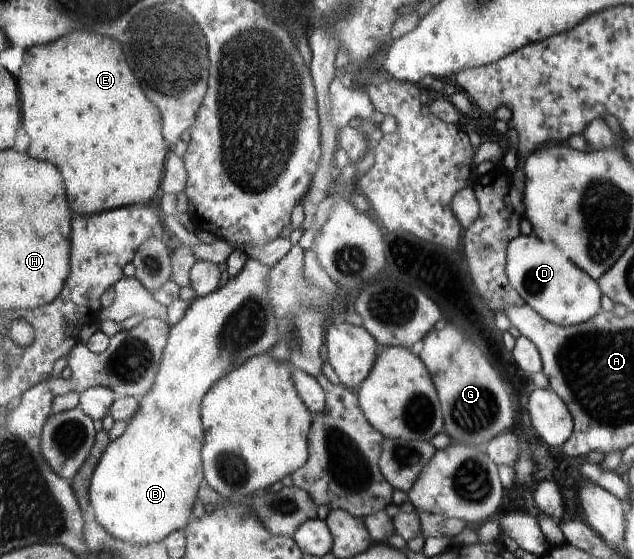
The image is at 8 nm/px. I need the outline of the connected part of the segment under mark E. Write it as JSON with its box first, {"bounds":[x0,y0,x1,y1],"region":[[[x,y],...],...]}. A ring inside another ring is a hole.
{"bounds":[17,31,168,215],"region":[[[83,31],[69,33],[65,39],[57,39],[57,47],[49,43],[49,47],[33,47],[33,51],[27,51],[17,79],[23,83],[21,115],[25,115],[25,123],[21,125],[31,141],[27,153],[61,167],[65,187],[69,187],[69,203],[73,203],[75,213],[93,215],[120,207],[145,205],[145,201],[159,191],[163,165],[167,165],[165,155],[168,155],[164,135],[161,135],[163,116],[159,115],[160,108],[143,95],[117,41]]]}

